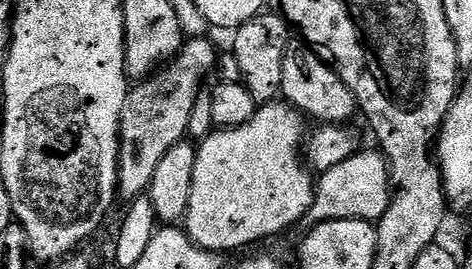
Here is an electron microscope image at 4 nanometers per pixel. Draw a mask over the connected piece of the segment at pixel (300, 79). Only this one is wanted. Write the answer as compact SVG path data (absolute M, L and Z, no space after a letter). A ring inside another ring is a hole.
M290 44L287 56L283 56L283 84L281 98L294 110L301 111L306 119L318 118L321 124L345 124L349 117L358 113L359 107L353 93L343 84L337 71L308 45Z

